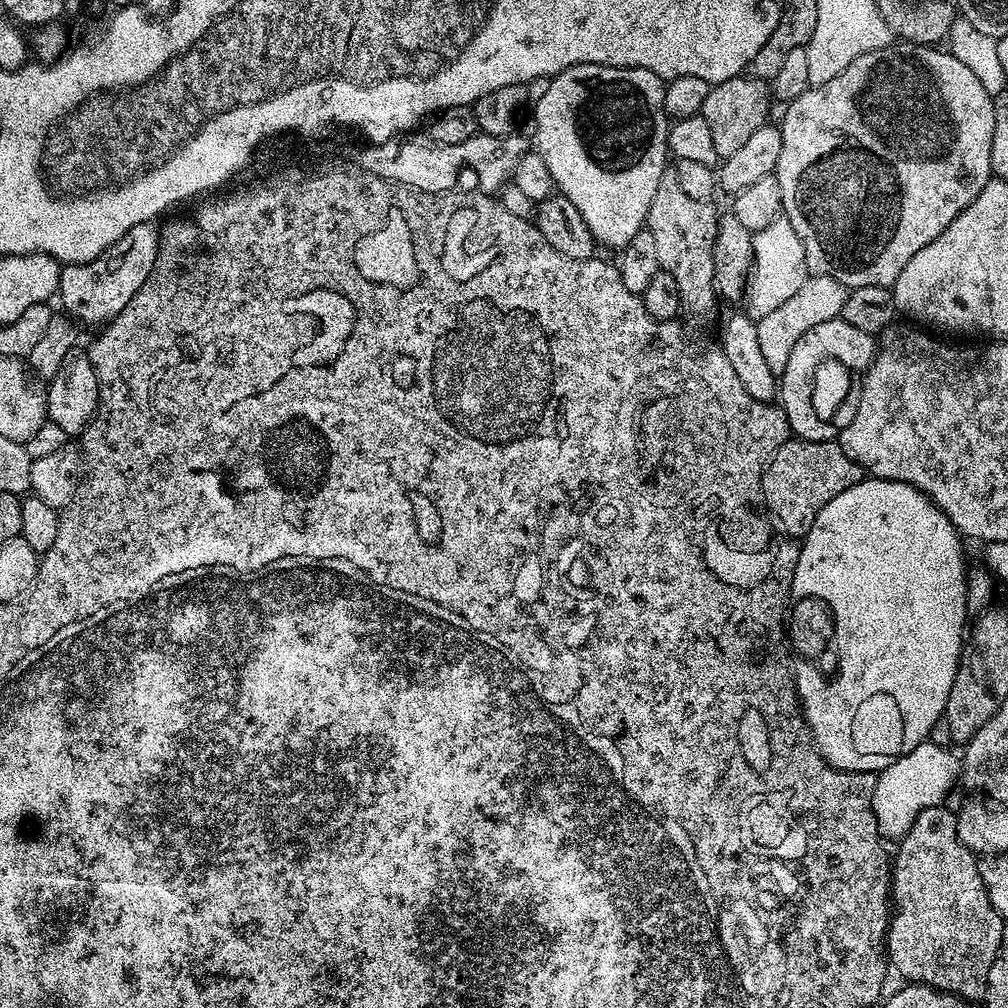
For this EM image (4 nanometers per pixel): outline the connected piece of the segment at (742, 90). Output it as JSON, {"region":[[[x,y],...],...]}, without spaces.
{"region":[[[747,74],[711,85],[700,115],[706,118],[706,126],[710,126],[717,157],[735,154],[760,127],[769,123],[768,111],[771,110],[772,104],[774,105],[774,97],[769,81],[756,80]]]}

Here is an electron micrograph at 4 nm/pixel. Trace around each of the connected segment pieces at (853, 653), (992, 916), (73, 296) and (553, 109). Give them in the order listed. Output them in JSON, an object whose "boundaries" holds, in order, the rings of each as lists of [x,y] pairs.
{"boundaries":[[[[875,478],[861,479],[858,484],[851,484],[842,494],[830,498],[826,506],[814,518],[814,526],[802,538],[798,566],[794,570],[792,592],[804,592],[804,596],[824,596],[832,608],[836,608],[836,628],[840,628],[840,676],[836,680],[824,684],[820,680],[820,672],[812,668],[812,664],[800,664],[795,659],[790,664],[791,679],[796,682],[796,695],[800,697],[800,706],[804,710],[804,720],[812,732],[812,742],[820,756],[831,768],[842,772],[874,772],[881,773],[896,759],[918,747],[928,740],[930,728],[943,717],[944,707],[950,698],[950,686],[954,686],[954,674],[958,670],[960,654],[966,643],[966,597],[968,585],[966,571],[964,572],[964,548],[962,537],[950,522],[950,518],[923,492],[914,486],[897,480],[877,480]]],[[[943,803],[930,806],[929,809],[922,810],[914,819],[904,838],[899,841],[900,849],[894,852],[892,869],[890,872],[890,896],[894,907],[893,914],[889,919],[888,935],[885,937],[885,951],[891,967],[900,972],[905,981],[909,983],[923,984],[929,988],[938,989],[940,992],[951,992],[953,995],[960,996],[964,1000],[973,1002],[980,1001],[987,995],[987,983],[989,980],[990,968],[994,958],[1000,952],[1002,934],[1006,930],[1006,920],[994,910],[990,903],[989,895],[986,894],[985,883],[982,882],[979,861],[975,853],[964,846],[957,836],[957,818],[953,809],[946,808]]],[[[155,223],[139,224],[118,238],[114,246],[110,246],[98,258],[85,264],[65,264],[60,270],[60,290],[58,300],[64,303],[63,311],[77,325],[107,325],[118,313],[126,310],[130,298],[142,290],[146,278],[150,278],[150,270],[154,270],[154,262],[160,249],[161,229]]],[[[579,64],[562,70],[558,75],[551,77],[546,86],[546,94],[534,102],[536,108],[536,140],[540,143],[538,153],[546,162],[546,170],[550,172],[555,191],[565,196],[574,206],[578,206],[578,214],[582,214],[582,222],[590,226],[590,234],[595,238],[597,245],[613,250],[624,248],[638,234],[638,230],[645,227],[650,202],[654,198],[654,190],[658,190],[658,178],[662,178],[665,168],[670,164],[668,151],[669,118],[664,112],[664,85],[658,74],[645,68],[615,68],[605,64]]]]}

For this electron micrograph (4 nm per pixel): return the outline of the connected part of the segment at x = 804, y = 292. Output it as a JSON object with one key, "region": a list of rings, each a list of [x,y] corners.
{"region":[[[809,275],[808,279],[802,282],[802,286],[798,286],[798,291],[791,298],[786,298],[782,306],[778,306],[778,310],[773,310],[771,314],[761,318],[756,326],[758,346],[762,346],[762,355],[766,358],[770,370],[777,374],[784,372],[790,350],[794,350],[794,342],[798,342],[798,338],[806,334],[806,330],[818,326],[818,322],[837,319],[848,294],[849,289],[834,278]]]}

